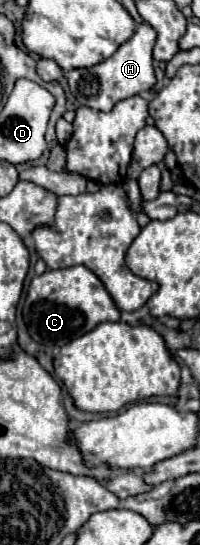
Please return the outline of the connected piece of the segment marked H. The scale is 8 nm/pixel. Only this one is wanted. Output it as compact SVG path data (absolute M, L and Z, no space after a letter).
M138 23L134 35L126 43L122 43L112 57L104 59L94 67L72 69L66 73L72 95L86 107L92 107L96 111L110 111L118 101L152 89L152 85L156 83L152 65L154 43L156 43L156 31L148 23Z

